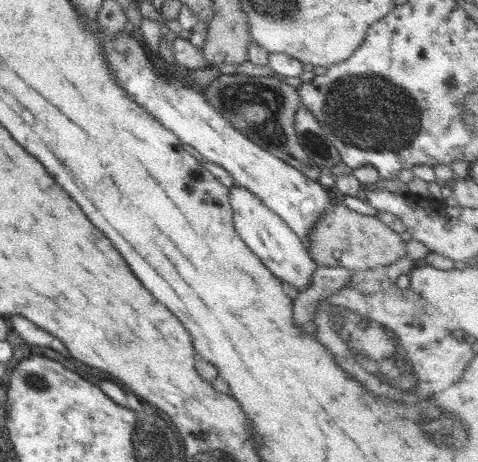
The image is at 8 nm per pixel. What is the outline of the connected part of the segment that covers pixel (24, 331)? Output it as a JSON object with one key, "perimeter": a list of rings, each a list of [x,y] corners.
{"perimeter":[[[12,315],[7,320],[10,330],[14,330],[27,344],[32,346],[50,346],[52,350],[60,352],[64,358],[70,358],[70,352],[64,348],[64,344],[58,338],[54,338],[52,334],[48,334],[42,328],[38,328],[30,320],[26,320],[20,315]]]}

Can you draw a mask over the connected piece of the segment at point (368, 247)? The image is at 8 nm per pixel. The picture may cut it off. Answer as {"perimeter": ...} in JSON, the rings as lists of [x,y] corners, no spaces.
{"perimeter":[[[334,201],[313,226],[313,231],[308,235],[308,245],[305,247],[318,266],[343,266],[356,271],[390,266],[406,257],[404,241],[397,232],[375,216],[354,212]]]}

